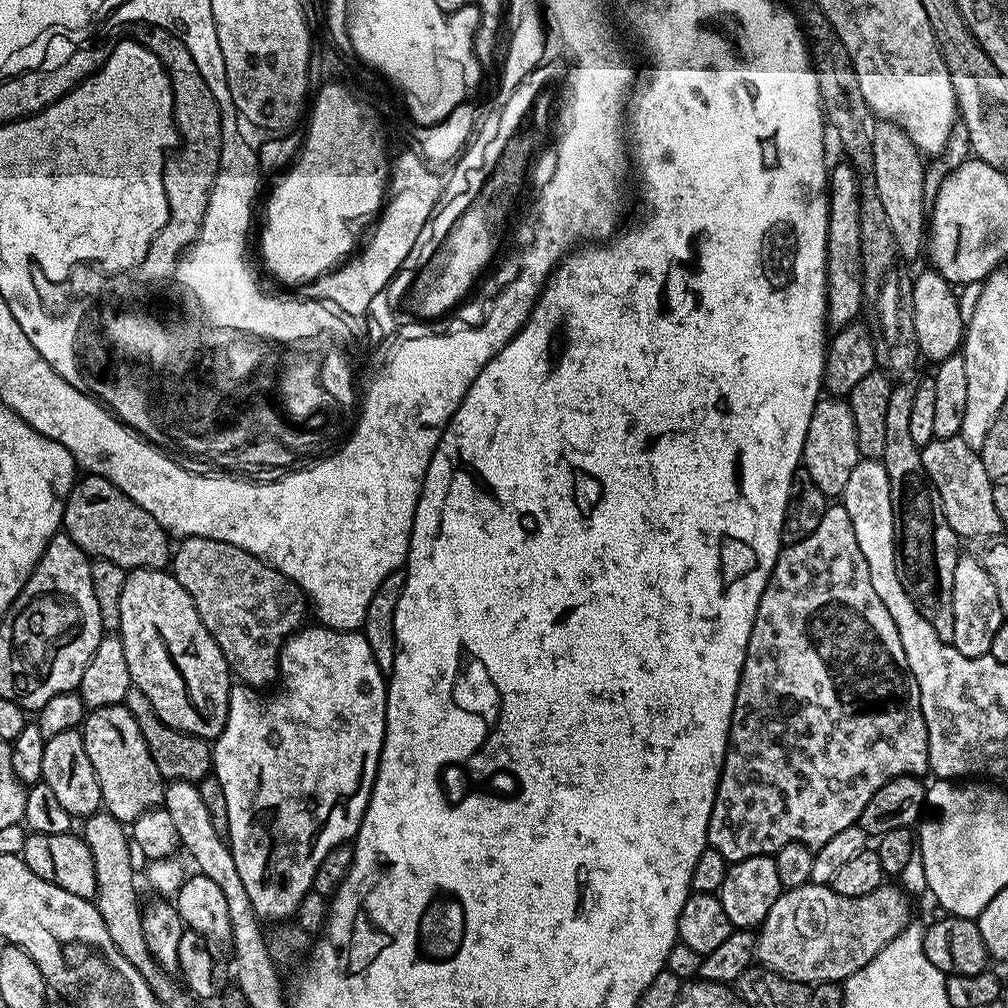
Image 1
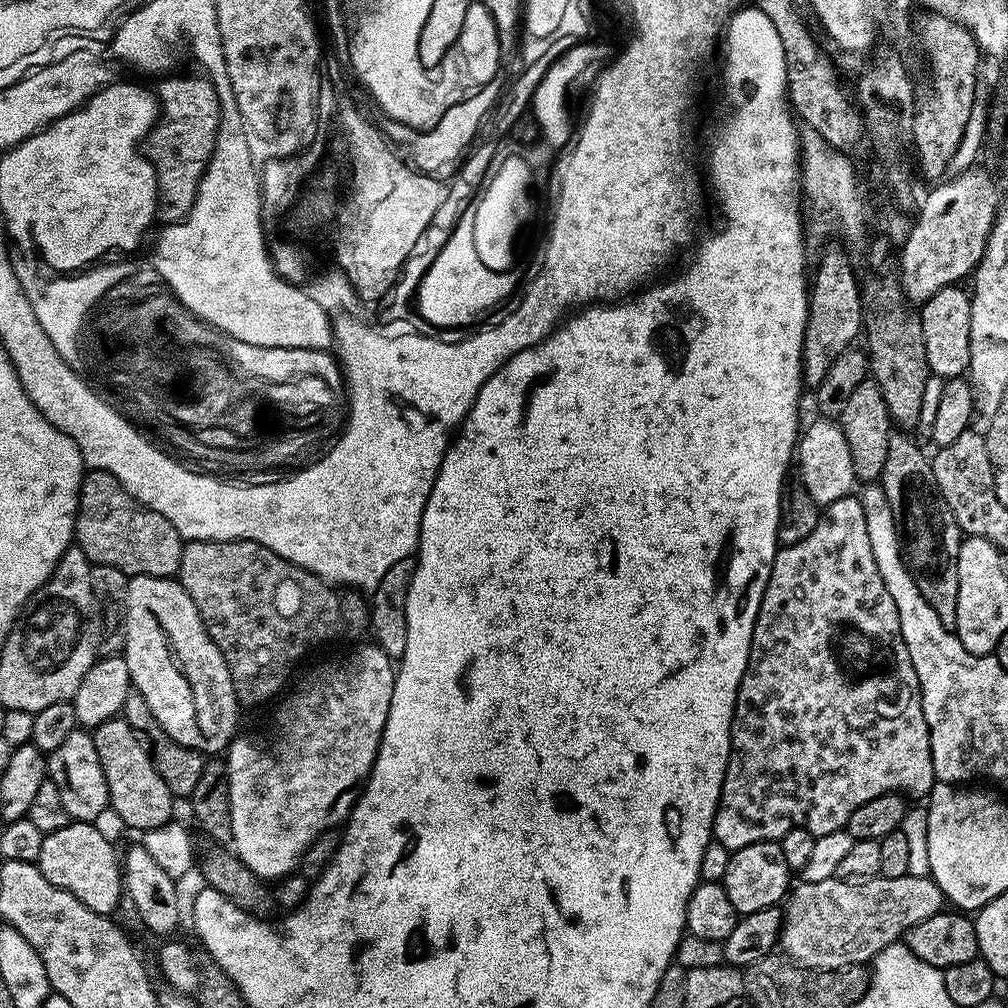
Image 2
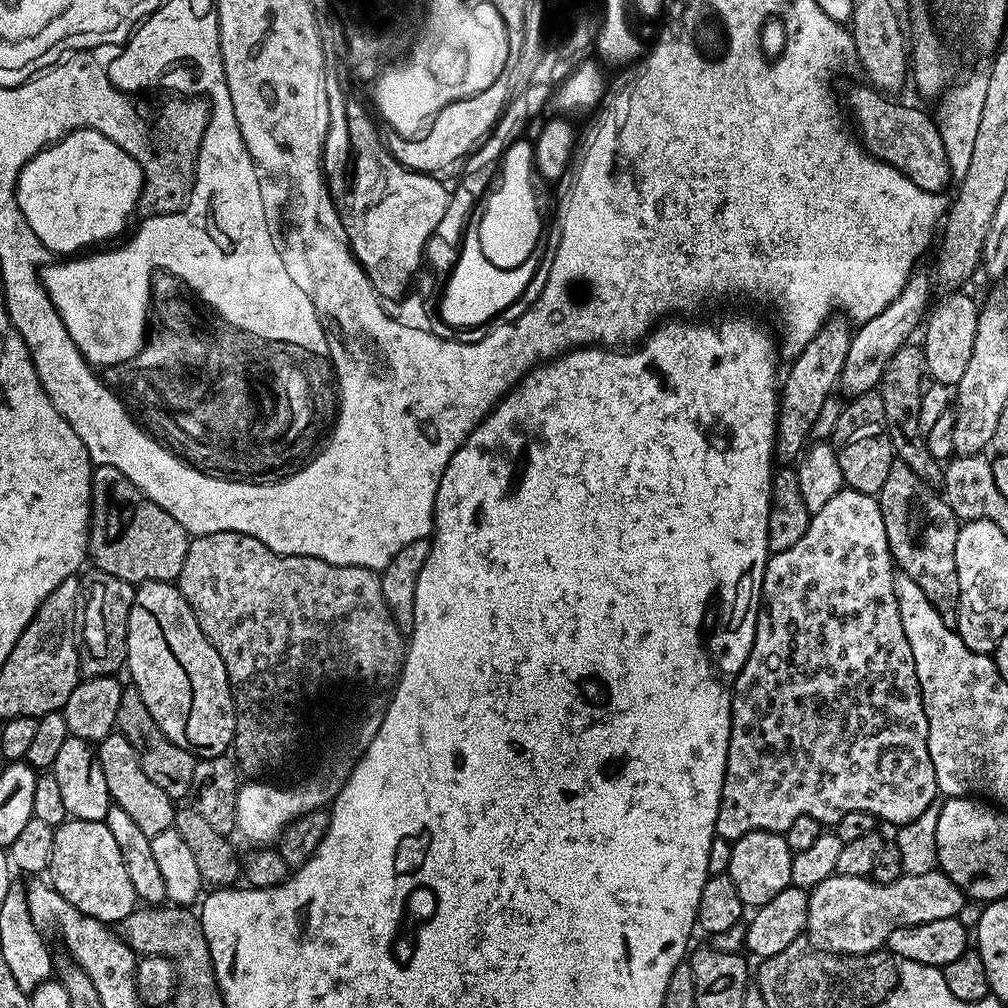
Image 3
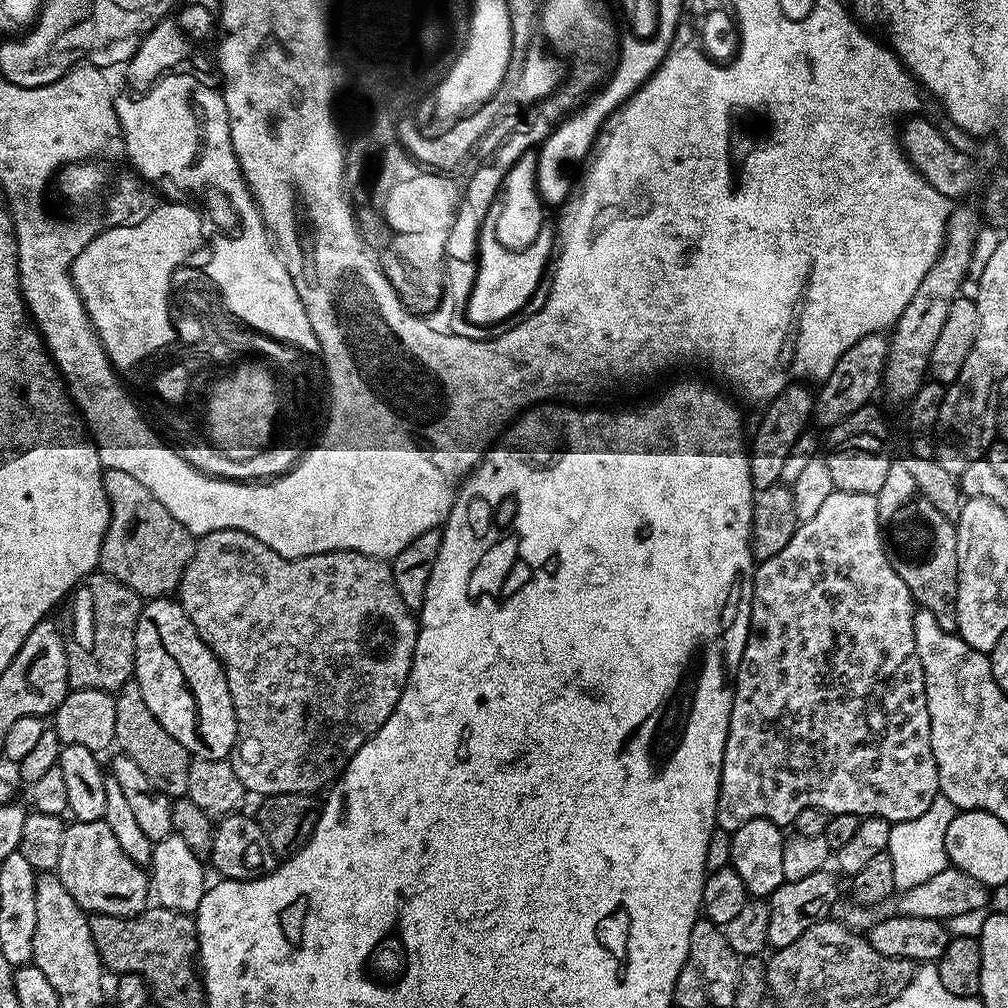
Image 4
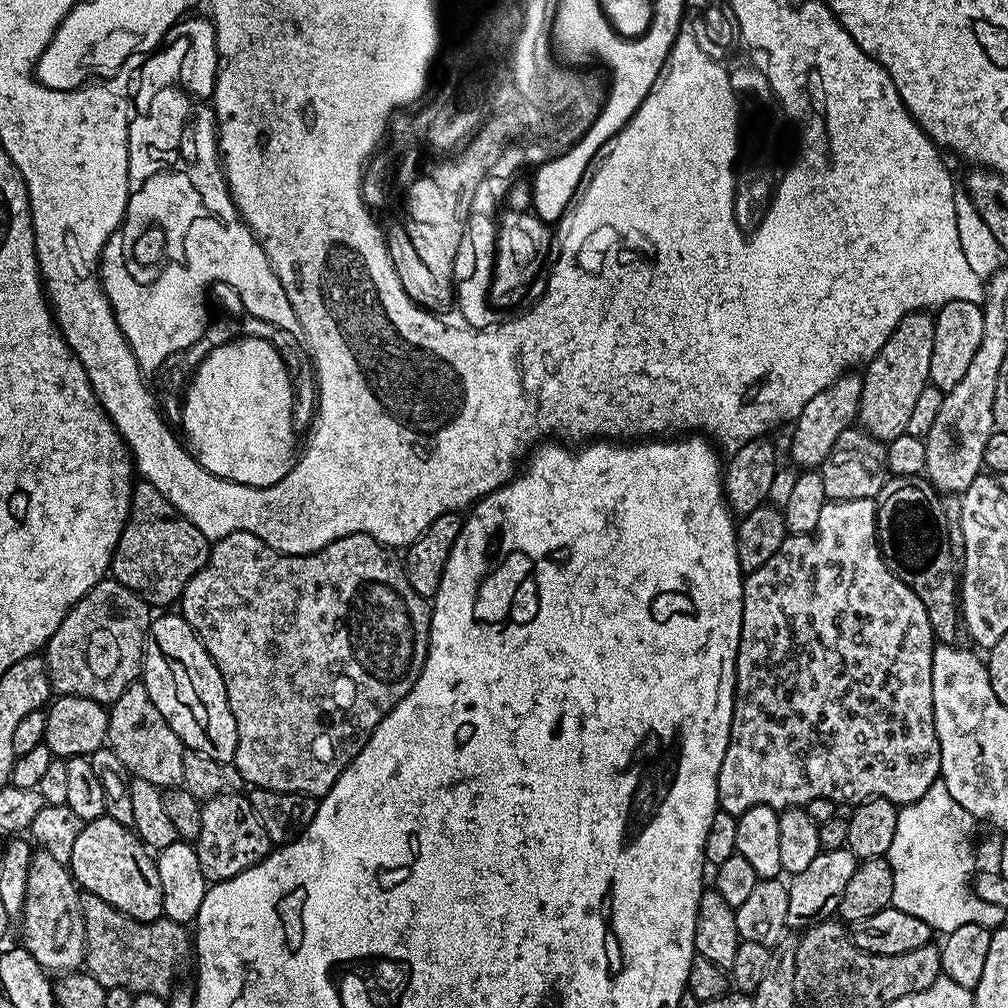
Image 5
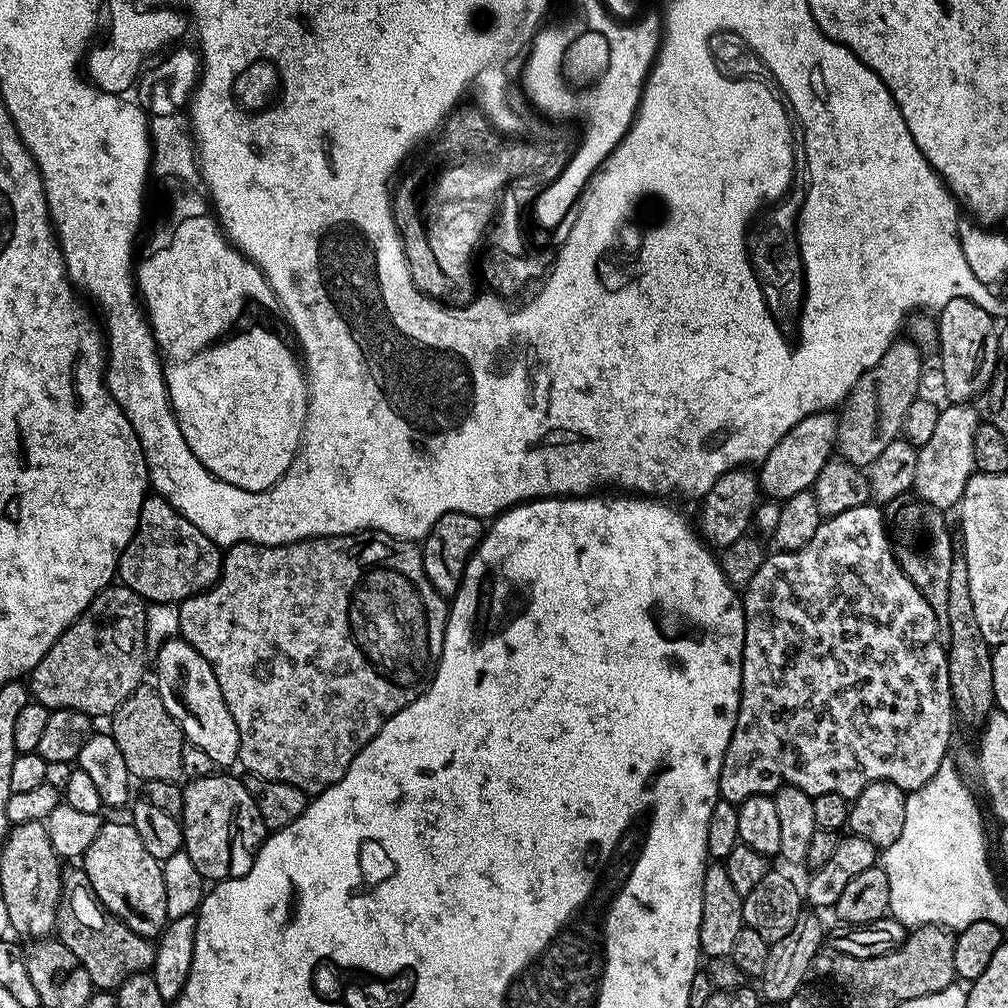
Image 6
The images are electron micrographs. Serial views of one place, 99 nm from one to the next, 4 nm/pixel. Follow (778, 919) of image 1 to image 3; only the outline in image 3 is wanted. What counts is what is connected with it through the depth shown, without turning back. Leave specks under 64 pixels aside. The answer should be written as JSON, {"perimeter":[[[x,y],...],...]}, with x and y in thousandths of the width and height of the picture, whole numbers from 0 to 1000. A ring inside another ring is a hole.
{"perimeter":[[[932,863],[906,869],[898,867],[878,877],[859,869],[826,867],[802,885],[800,925],[810,932],[807,933],[809,939],[816,943],[850,948],[876,941],[883,927],[892,921],[951,910],[956,896],[956,884]]]}

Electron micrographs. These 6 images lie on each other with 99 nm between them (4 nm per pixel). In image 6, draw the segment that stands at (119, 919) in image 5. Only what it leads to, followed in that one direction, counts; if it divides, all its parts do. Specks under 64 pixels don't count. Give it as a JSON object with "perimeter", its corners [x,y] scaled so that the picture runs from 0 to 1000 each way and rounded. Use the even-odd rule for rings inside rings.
{"perimeter":[[[64,860],[62,868],[63,884],[56,910],[58,932],[69,942],[69,946],[73,946],[73,950],[77,950],[77,954],[81,954],[85,966],[89,966],[92,981],[115,982],[127,968],[135,964],[146,965],[155,949],[154,936],[146,929],[133,927],[129,919],[109,912],[108,906],[91,888],[87,868],[83,866],[82,860]]]}

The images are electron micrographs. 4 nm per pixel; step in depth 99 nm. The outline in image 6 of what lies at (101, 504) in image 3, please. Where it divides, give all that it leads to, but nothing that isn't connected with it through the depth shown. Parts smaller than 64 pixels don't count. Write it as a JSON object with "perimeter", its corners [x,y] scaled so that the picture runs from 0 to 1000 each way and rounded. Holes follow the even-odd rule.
{"perimeter":[[[148,490],[143,493],[139,517],[131,530],[131,536],[123,543],[123,549],[119,552],[117,561],[118,578],[132,583],[145,597],[153,599],[174,600],[193,587],[200,587],[203,583],[210,582],[218,571],[220,548],[216,541],[196,522],[192,522],[182,510],[168,502],[166,496],[158,490]]]}

